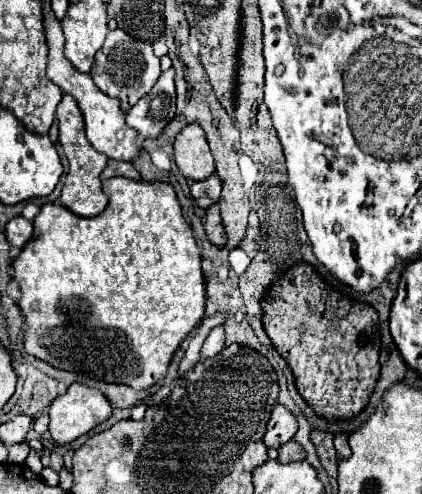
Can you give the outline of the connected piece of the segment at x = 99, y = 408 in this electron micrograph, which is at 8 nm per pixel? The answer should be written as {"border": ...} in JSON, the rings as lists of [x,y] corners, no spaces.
{"border":[[[72,383],[68,391],[60,397],[56,397],[50,405],[50,435],[58,445],[66,445],[82,435],[86,435],[90,429],[100,425],[112,415],[112,405],[104,397],[102,391],[88,387],[84,383]]]}

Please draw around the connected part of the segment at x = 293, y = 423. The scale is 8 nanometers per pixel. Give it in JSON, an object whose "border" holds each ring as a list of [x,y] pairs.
{"border":[[[276,405],[270,417],[270,425],[268,425],[264,441],[270,449],[280,449],[286,441],[294,437],[296,431],[298,431],[296,417],[284,405]]]}

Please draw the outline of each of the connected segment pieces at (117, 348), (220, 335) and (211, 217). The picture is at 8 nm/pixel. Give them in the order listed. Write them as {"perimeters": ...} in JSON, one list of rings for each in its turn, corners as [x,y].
{"perimeters":[[[[112,177],[103,182],[102,189],[110,197],[110,201],[106,209],[92,219],[76,217],[66,207],[56,205],[56,203],[44,205],[40,209],[40,215],[34,219],[34,235],[22,249],[20,257],[14,261],[14,279],[20,281],[20,289],[22,289],[20,309],[28,323],[28,329],[24,331],[24,347],[30,355],[50,363],[56,369],[74,371],[74,373],[88,375],[106,383],[120,383],[136,391],[142,391],[142,389],[148,389],[152,383],[166,377],[174,351],[192,333],[192,329],[200,325],[202,317],[206,315],[206,285],[200,271],[200,249],[194,239],[192,227],[186,223],[182,215],[182,207],[176,199],[176,193],[168,183],[162,183],[162,181],[148,183],[148,181],[132,181],[126,177]]],[[[220,325],[220,327],[214,327],[210,333],[208,333],[208,337],[206,337],[206,341],[204,341],[204,345],[202,345],[202,357],[206,359],[206,357],[214,357],[216,353],[220,353],[224,349],[224,327]]],[[[218,203],[210,205],[210,209],[206,209],[206,223],[204,223],[204,227],[206,227],[208,239],[210,239],[214,245],[218,245],[218,247],[226,245],[228,237],[226,237],[226,233],[224,233],[224,225],[222,225],[222,217],[220,217],[220,207],[218,207]]]]}

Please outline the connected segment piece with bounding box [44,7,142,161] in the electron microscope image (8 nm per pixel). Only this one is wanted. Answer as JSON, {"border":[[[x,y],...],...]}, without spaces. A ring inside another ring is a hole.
{"border":[[[50,7],[44,13],[44,25],[46,25],[46,41],[48,41],[48,77],[64,91],[70,93],[76,103],[82,109],[84,121],[86,121],[86,137],[92,143],[92,147],[100,153],[104,153],[110,159],[120,159],[120,161],[134,161],[138,159],[142,147],[136,143],[138,133],[126,125],[124,121],[124,111],[120,109],[120,99],[108,97],[102,93],[90,75],[80,73],[66,57],[64,57],[64,35],[62,27],[58,21],[54,21],[54,13],[50,13]]]}

